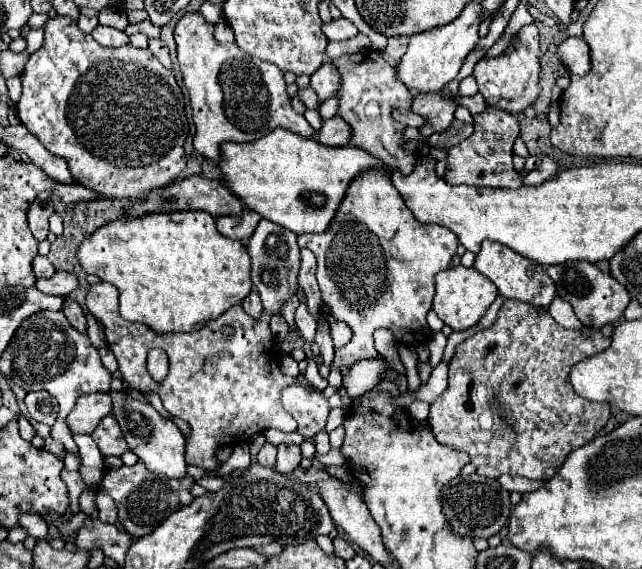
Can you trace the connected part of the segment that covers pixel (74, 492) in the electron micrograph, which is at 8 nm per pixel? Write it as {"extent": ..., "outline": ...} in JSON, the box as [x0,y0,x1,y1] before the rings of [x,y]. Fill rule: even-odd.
{"extent":[61,469,86,514],"outline":[[[63,469],[61,477],[68,489],[70,509],[76,514],[79,512],[79,496],[83,490],[86,489],[86,484],[78,471],[68,471]]]}

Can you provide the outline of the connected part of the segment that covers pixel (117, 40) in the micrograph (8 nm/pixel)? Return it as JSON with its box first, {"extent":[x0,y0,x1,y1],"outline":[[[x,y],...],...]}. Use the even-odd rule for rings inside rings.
{"extent":[92,25,128,47],"outline":[[[98,25],[92,31],[92,37],[104,47],[122,47],[122,45],[128,43],[128,35],[124,31],[118,31],[118,29],[112,29],[112,27],[104,27],[104,25]]]}

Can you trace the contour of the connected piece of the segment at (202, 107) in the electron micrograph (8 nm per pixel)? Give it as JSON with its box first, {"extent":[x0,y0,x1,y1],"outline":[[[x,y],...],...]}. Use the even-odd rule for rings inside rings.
{"extent":[174,13,318,163],"outline":[[[186,13],[178,21],[174,39],[196,125],[194,149],[200,155],[218,163],[220,143],[254,141],[268,135],[276,127],[284,127],[302,137],[318,137],[304,115],[298,115],[292,109],[290,97],[286,95],[284,73],[276,65],[248,57],[236,43],[218,43],[214,39],[214,25],[210,25],[200,13]]]}

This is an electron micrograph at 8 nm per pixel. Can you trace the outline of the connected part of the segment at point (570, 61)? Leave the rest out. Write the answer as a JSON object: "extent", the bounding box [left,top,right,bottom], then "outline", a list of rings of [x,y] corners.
{"extent":[558,37,590,75],"outline":[[[568,37],[558,45],[558,59],[570,75],[586,75],[590,71],[590,47],[582,37]]]}

